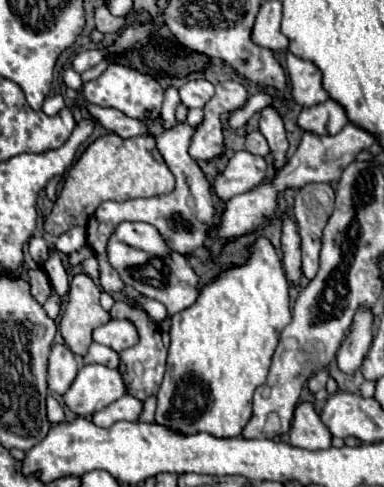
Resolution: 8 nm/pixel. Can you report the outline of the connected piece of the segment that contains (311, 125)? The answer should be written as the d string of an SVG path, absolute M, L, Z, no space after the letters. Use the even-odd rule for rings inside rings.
M331 98L323 104L313 106L313 108L303 108L299 118L297 118L297 126L303 132L311 132L311 134L317 134L317 136L325 136L325 134L333 136L347 122L349 120L347 120L345 110Z

